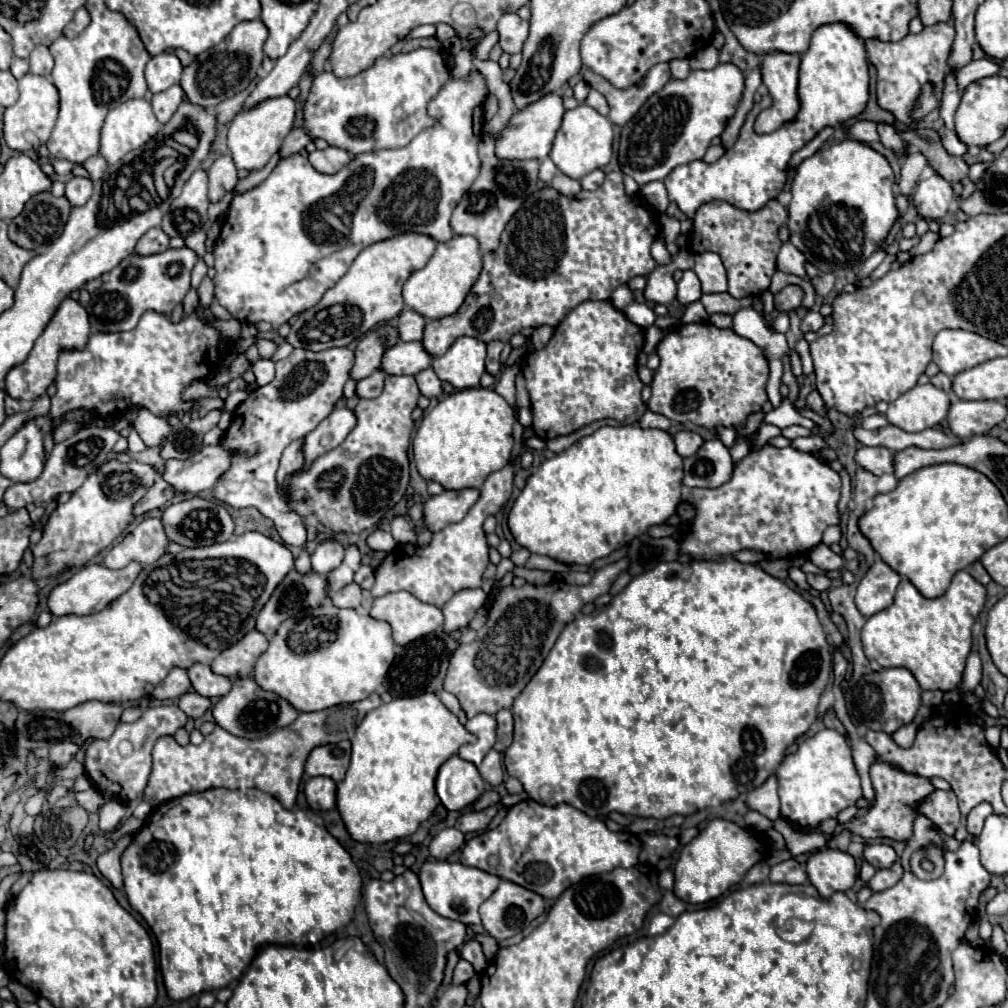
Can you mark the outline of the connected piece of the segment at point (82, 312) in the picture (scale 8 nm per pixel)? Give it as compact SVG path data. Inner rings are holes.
M65 298L61 302L61 306L57 308L55 316L51 318L49 322L49 330L43 332L43 336L35 342L29 358L11 368L9 374L5 376L5 390L9 396L17 398L17 400L35 400L39 398L47 386L55 380L55 374L57 374L57 356L61 350L67 350L67 348L83 348L87 344L87 338L89 338L89 316L87 316L87 310L73 298Z

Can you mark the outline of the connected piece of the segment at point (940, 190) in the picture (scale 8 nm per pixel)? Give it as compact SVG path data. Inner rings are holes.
M931 176L917 184L913 192L913 204L917 212L927 220L939 220L947 214L951 200L955 198L953 188L941 176Z

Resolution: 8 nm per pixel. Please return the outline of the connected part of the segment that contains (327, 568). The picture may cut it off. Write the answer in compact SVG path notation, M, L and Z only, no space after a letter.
M323 540L311 554L311 568L319 574L329 574L335 570L345 556L345 548L337 540Z

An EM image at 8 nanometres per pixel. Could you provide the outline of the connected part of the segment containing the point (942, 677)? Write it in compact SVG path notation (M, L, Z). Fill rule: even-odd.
M965 570L957 572L951 580L949 590L935 600L923 598L917 592L917 588L907 578L903 578L901 584L897 586L895 602L887 610L881 610L881 612L869 616L865 622L865 628L861 630L865 656L869 660L875 660L883 668L903 666L903 668L911 670L923 690L943 690L943 692L959 690L961 696L967 698L973 692L961 690L963 670L965 670L967 654L971 650L971 626L973 626L975 618L979 616L979 612L983 610L983 604L985 604L985 586L981 586L977 580L973 580Z

